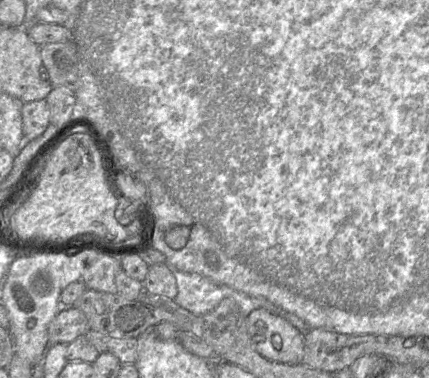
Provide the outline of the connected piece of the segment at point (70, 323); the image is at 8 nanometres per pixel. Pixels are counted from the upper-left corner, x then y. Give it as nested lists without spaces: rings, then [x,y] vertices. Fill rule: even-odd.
[[[70,306],[59,310],[48,326],[48,348],[53,344],[69,344],[90,330],[85,314]]]

